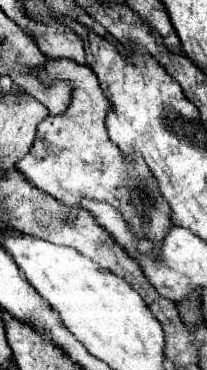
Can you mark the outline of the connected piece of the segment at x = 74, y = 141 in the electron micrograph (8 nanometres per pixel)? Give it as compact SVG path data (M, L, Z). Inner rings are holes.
M47 60L43 78L43 82L55 78L69 80L73 84L73 98L67 114L49 116L37 126L35 142L17 162L17 170L31 186L55 196L65 206L79 206L81 196L111 202L119 208L123 218L143 234L143 250L151 250L151 242L171 226L171 220L167 218L167 202L163 202L163 196L155 186L155 178L151 178L151 172L143 166L143 158L131 158L131 162L127 162L127 158L119 154L119 148L107 138L105 118L111 104L103 94L97 76L87 66L79 66L75 62Z

